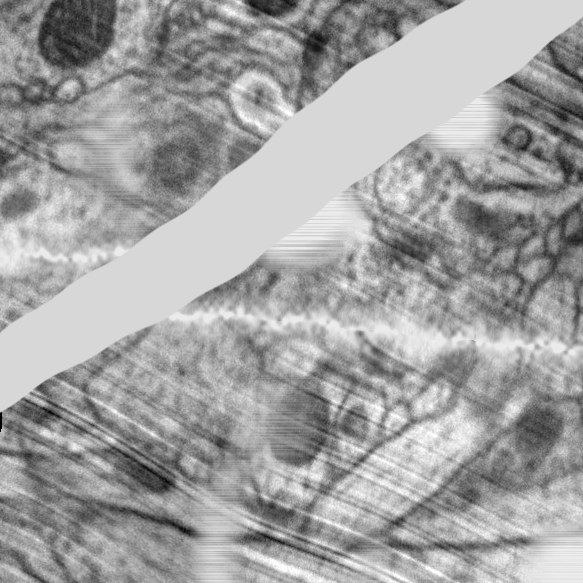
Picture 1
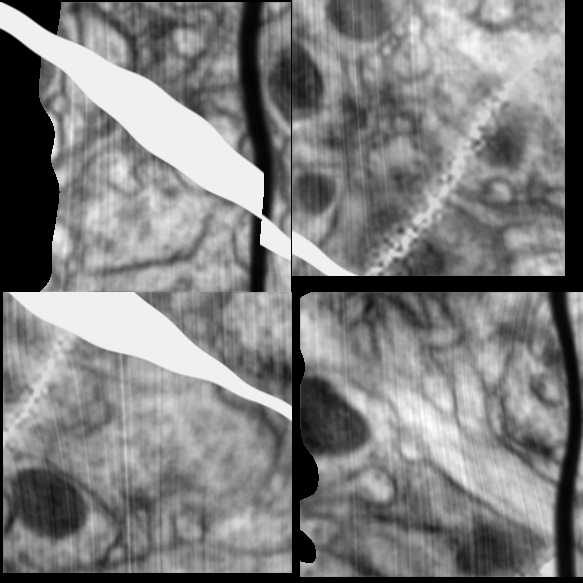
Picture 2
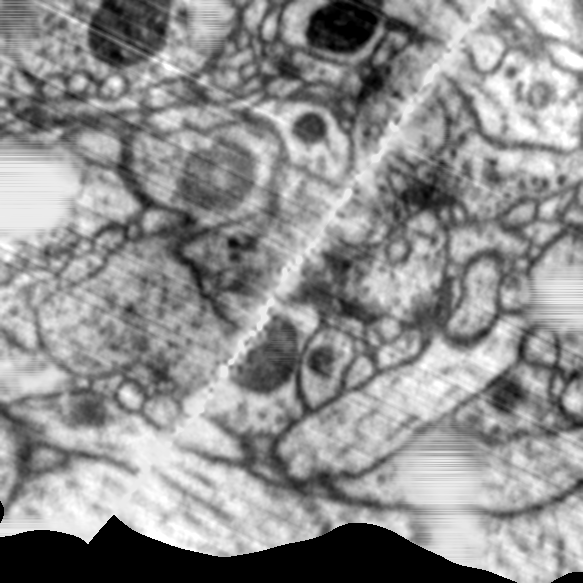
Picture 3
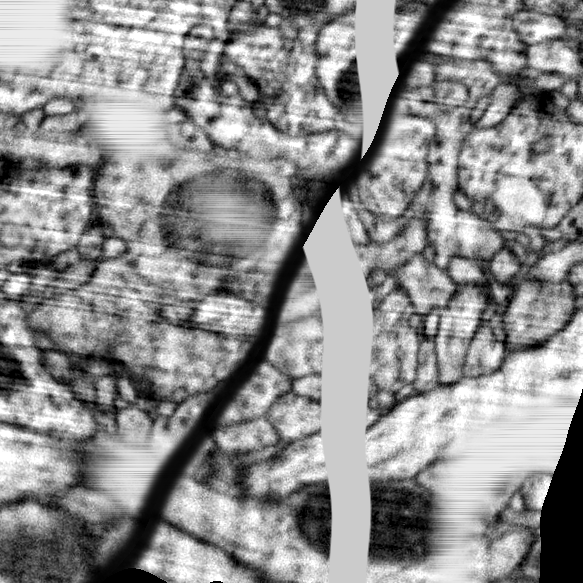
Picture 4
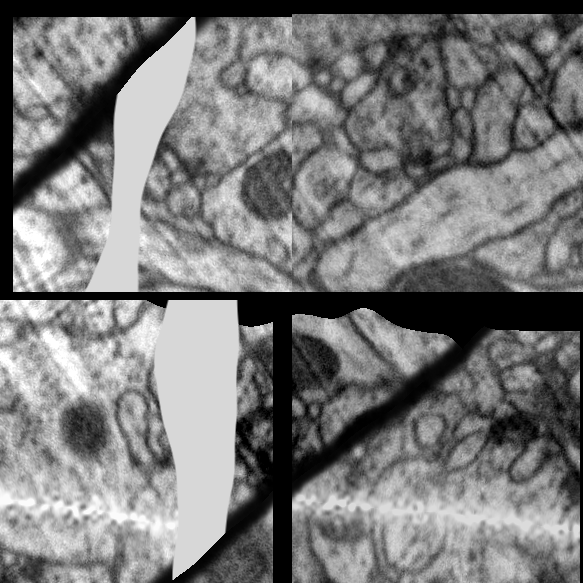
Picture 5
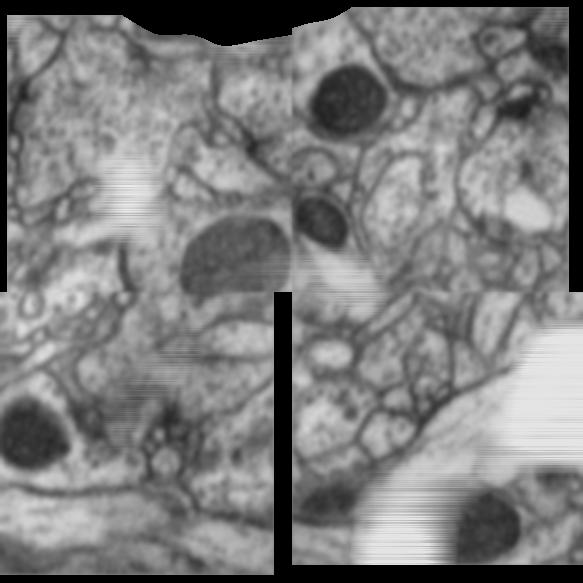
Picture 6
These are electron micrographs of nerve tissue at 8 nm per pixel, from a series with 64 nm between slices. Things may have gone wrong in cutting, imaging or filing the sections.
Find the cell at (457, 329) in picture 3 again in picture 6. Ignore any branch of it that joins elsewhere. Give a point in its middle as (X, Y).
(504, 293)

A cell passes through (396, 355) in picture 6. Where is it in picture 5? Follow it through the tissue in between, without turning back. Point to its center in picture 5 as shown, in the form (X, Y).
(418, 126)

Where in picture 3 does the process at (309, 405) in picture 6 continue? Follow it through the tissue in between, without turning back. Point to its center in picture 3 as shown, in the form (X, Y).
(323, 369)

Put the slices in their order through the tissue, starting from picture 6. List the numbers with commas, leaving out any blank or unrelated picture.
6, 4, 5, 2, 3, 1

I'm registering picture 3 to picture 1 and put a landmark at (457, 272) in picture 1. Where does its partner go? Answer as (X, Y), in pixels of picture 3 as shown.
(466, 230)

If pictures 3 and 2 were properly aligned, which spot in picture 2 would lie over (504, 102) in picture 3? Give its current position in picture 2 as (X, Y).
(176, 221)

